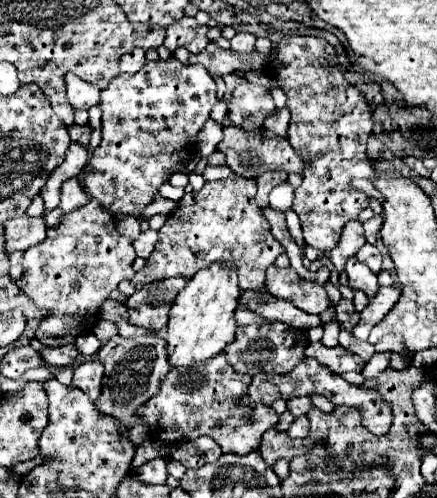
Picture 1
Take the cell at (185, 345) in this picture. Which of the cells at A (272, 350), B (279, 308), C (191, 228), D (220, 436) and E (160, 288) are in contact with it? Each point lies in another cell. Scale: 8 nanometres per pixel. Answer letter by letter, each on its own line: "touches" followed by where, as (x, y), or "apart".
A: touches (235, 331)
B: touches (239, 299)
C: touches (222, 261)
D: touches (197, 362)
E: touches (172, 304)

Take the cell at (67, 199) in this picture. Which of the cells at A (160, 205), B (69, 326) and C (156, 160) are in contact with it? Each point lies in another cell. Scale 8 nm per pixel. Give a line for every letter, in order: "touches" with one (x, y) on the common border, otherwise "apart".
A: apart
B: touches (78, 208)
C: touches (84, 188)

